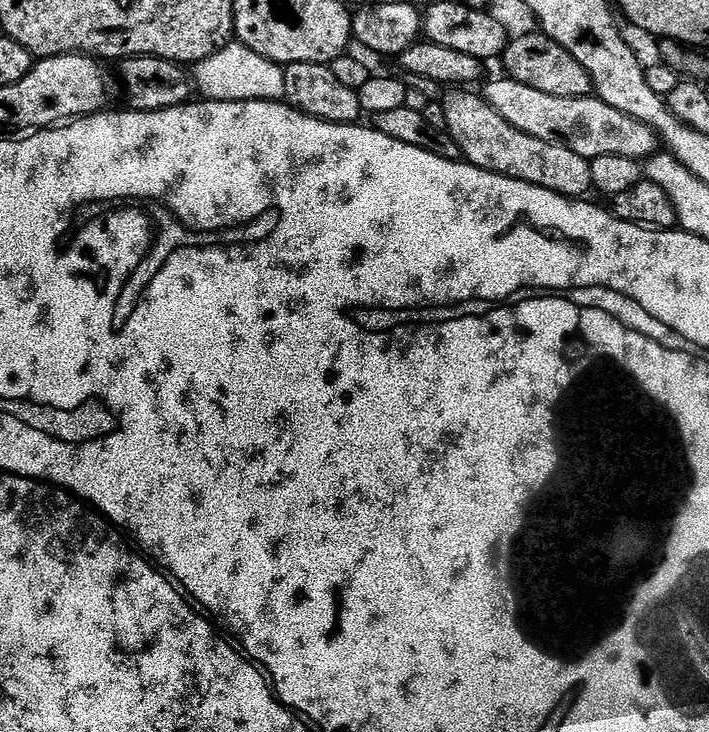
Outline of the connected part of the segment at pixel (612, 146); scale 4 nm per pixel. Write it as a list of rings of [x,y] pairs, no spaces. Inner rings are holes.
[[[511,78],[492,80],[482,89],[484,100],[510,126],[534,138],[553,140],[556,144],[574,150],[586,160],[603,156],[621,156],[637,162],[644,162],[658,148],[658,137],[654,129],[630,118],[630,114],[622,114],[622,110],[614,110],[607,102],[595,95],[582,98],[558,98],[554,94],[542,94],[542,90],[534,90],[522,82]]]

